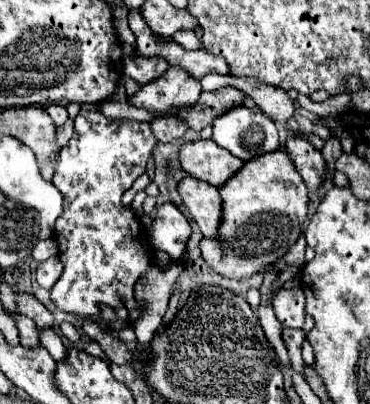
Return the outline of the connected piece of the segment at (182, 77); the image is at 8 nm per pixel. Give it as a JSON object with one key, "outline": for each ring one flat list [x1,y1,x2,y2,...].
{"outline":[[169,67,165,75,143,85,129,97,129,105,141,107,157,117,175,115,183,107,195,105,201,95,199,81,179,67]]}

